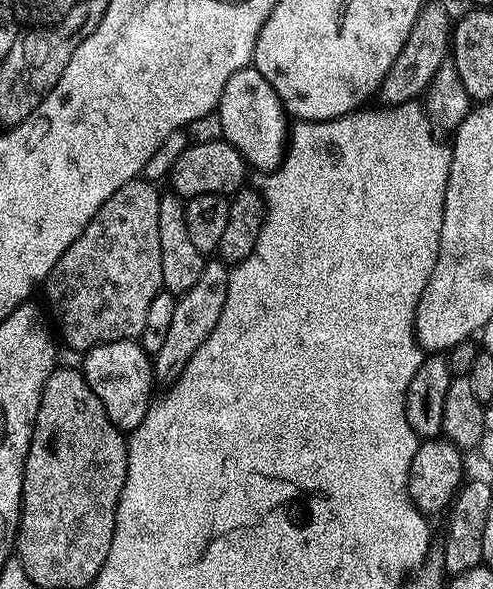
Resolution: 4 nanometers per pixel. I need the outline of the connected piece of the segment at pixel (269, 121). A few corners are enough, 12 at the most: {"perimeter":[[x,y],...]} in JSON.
{"perimeter":[[261,72],[229,78],[222,137],[270,172],[289,146],[289,115]]}

